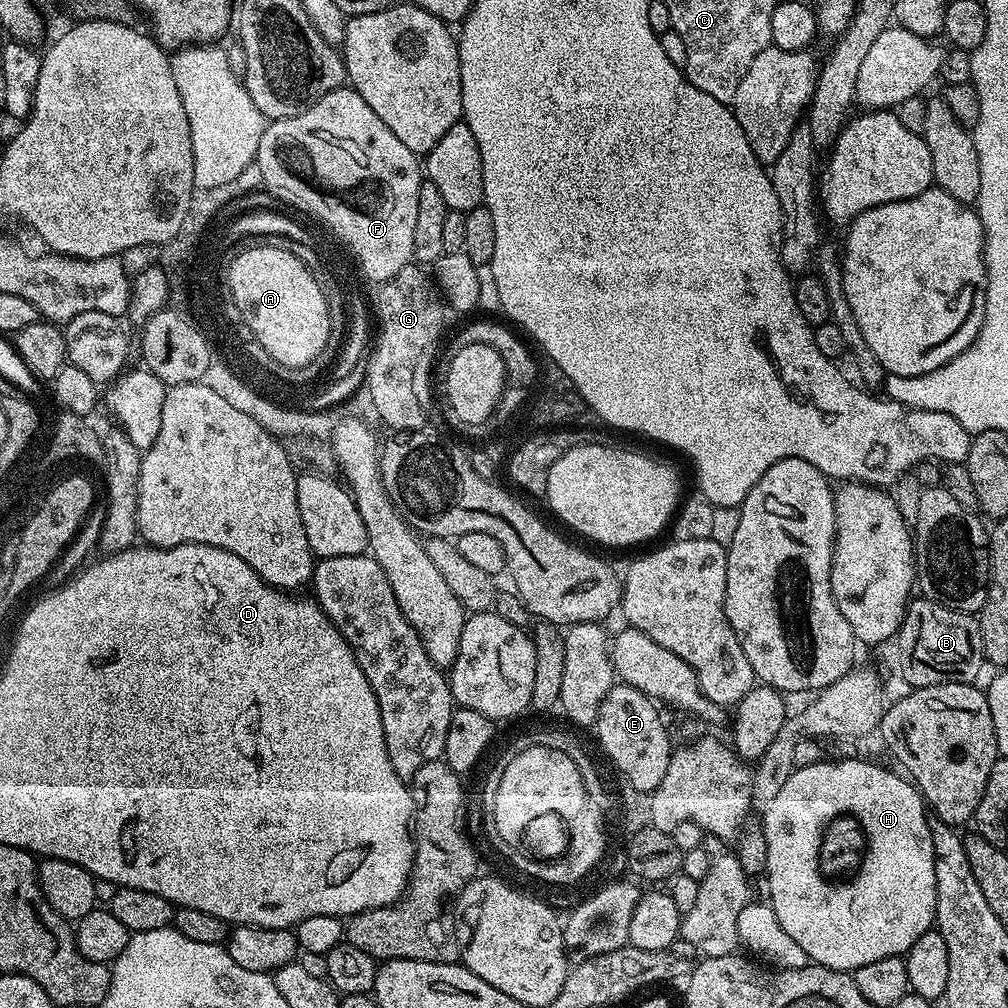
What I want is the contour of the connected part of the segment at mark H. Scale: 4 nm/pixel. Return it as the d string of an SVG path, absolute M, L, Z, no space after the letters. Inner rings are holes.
M825 758L818 764L793 770L790 778L786 778L786 786L782 786L782 790L778 790L778 795L770 798L763 805L762 835L766 846L769 896L767 899L782 929L786 930L799 946L802 946L813 964L821 964L830 970L852 974L857 968L867 966L870 962L879 962L881 958L904 956L910 950L910 946L914 946L914 942L922 938L922 934L933 931L936 923L936 879L934 878L934 838L930 834L928 825L930 816L926 811L924 797L920 795L920 789L912 783L911 779L905 778L899 771L896 772L891 772L880 764L871 764L868 760Z

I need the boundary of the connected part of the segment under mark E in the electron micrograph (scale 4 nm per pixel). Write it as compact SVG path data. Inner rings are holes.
M616 682L606 698L602 698L594 725L594 733L604 747L603 755L612 760L615 771L628 779L630 786L647 794L656 789L658 782L662 782L674 751L674 744L668 741L668 732L664 729L659 710L646 693L626 683Z

